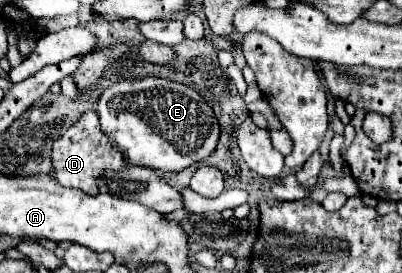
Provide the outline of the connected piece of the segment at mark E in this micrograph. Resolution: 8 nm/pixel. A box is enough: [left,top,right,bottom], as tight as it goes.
[96,77,220,173]

